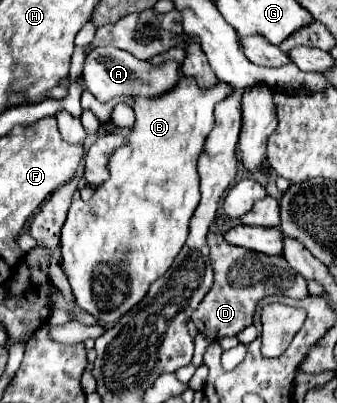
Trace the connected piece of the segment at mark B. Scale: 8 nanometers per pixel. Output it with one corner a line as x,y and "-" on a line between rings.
183,77
179,85
157,99
135,99
135,127
129,133
129,143
111,155
111,177
99,185
89,201
73,201
67,221
61,229
61,267
71,283
75,303
93,315
97,321
119,321
133,309
151,287
153,281
165,275
173,259
183,249
189,235
189,221
199,205
199,175
197,157
203,149
205,135
213,125
215,105
231,93
219,83
215,89
199,89
191,77

